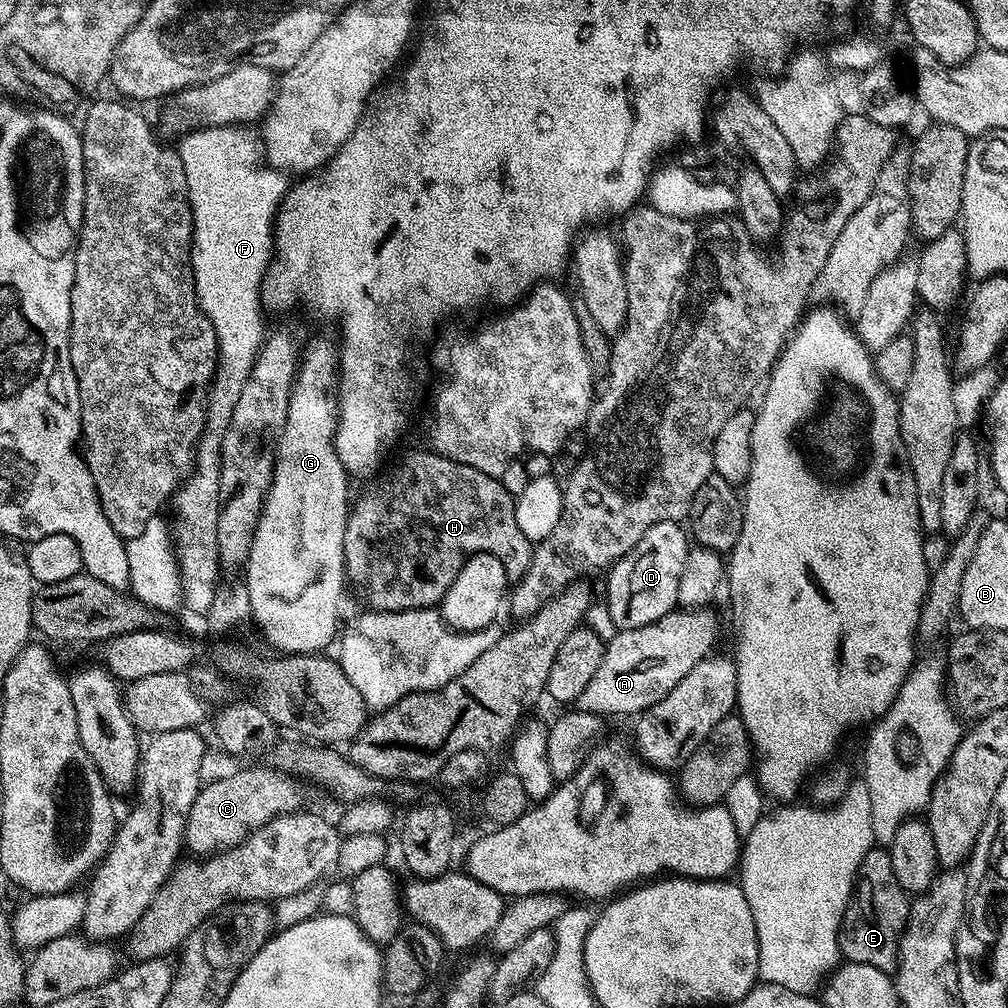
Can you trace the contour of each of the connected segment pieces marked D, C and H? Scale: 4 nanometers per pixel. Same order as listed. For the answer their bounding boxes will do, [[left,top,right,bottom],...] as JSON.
[[608,520,690,629],[185,768,305,857],[344,450,505,612]]

